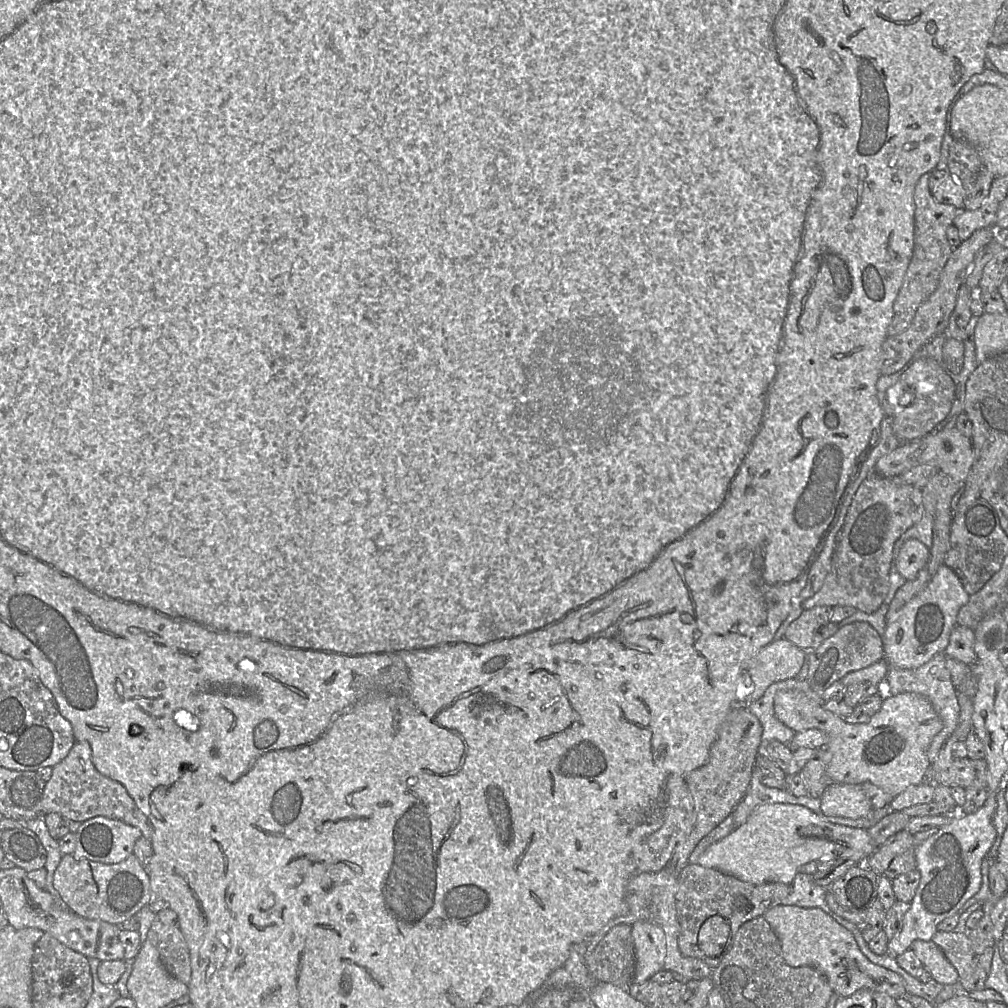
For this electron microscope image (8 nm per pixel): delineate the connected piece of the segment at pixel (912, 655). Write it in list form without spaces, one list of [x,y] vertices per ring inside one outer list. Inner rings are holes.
[[[945,564],[931,577],[925,588],[898,610],[886,623],[883,636],[884,659],[889,667],[918,668],[935,654],[944,653],[959,609],[969,600],[957,574]]]

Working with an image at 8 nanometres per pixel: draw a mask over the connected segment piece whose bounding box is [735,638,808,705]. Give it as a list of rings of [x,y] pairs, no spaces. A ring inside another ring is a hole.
[[[787,639],[773,640],[757,653],[746,669],[743,681],[737,688],[735,705],[749,705],[761,698],[771,684],[796,677],[807,656],[808,651],[797,647]]]

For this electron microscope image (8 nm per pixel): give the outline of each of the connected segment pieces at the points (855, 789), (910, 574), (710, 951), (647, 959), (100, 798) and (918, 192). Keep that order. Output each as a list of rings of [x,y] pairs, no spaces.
[[[832,783],[820,800],[826,816],[858,819],[867,817],[874,810],[860,784]]]
[[[909,539],[899,549],[894,565],[896,570],[906,580],[912,580],[917,573],[927,566],[930,549],[917,539]]]
[[[720,915],[707,918],[698,933],[698,947],[708,957],[718,957],[731,943],[730,925]]]
[[[638,920],[631,925],[635,950],[634,983],[644,983],[663,969],[666,940],[662,928],[651,920]]]
[[[75,741],[68,755],[53,766],[41,798],[42,814],[55,812],[64,819],[80,823],[97,816],[122,820],[135,807],[122,784],[97,771],[92,762],[91,746],[86,741]]]
[[[929,173],[923,174],[914,191],[916,205],[914,248],[903,284],[894,302],[893,319],[888,327],[890,336],[901,334],[909,327],[920,305],[936,290],[942,270],[954,250],[948,242],[947,229],[953,224],[959,210],[934,198],[929,176]]]

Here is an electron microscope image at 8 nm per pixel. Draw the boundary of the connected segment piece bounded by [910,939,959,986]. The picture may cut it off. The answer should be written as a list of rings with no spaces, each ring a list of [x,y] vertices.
[[[914,940],[910,949],[914,951],[924,968],[929,971],[936,982],[945,986],[958,983],[957,970],[932,940]]]

